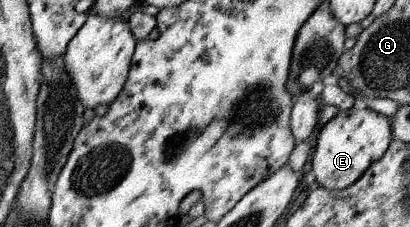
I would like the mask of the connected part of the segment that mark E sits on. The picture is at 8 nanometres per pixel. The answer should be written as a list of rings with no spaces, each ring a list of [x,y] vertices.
[[[351,107],[346,111],[338,111],[314,137],[313,148],[307,168],[315,173],[320,186],[338,191],[351,186],[360,176],[379,160],[389,148],[393,139],[391,118],[372,109]]]

